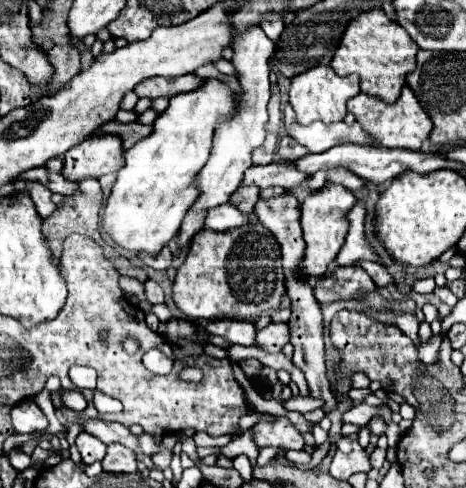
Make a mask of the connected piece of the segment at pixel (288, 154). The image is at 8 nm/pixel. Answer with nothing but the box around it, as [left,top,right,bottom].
[278,136,308,160]

